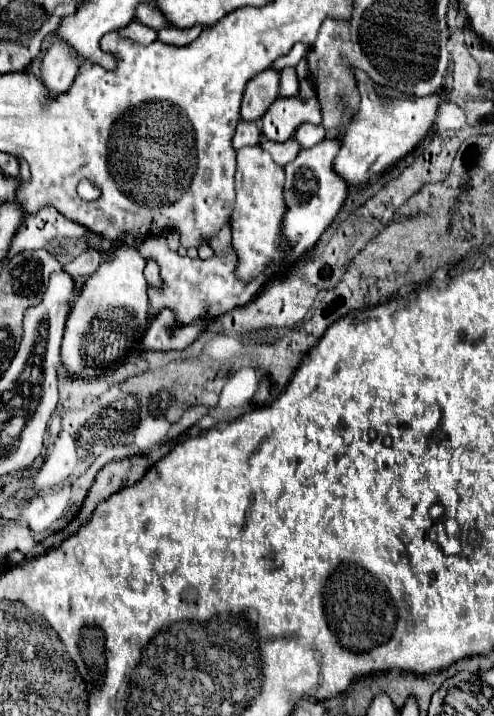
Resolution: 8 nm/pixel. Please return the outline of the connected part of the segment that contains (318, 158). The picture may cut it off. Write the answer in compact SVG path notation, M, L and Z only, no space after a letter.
M324 137L324 141L320 141L312 149L302 149L298 157L286 167L284 199L288 205L288 213L284 217L284 233L292 247L292 253L288 255L292 257L292 261L296 261L318 243L320 235L334 221L348 197L348 183L332 169L338 151L340 141L334 137Z

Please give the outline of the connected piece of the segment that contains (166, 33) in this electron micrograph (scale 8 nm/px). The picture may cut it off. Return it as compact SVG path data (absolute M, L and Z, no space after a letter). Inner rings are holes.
M194 25L190 29L178 29L178 27L166 27L158 31L158 39L162 43L170 43L170 45L188 45L192 43L198 35L200 35L202 27Z

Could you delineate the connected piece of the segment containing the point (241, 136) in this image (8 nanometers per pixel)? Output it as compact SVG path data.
M240 121L234 133L234 149L242 149L246 145L258 145L262 139L260 127L258 123L250 123L250 121Z

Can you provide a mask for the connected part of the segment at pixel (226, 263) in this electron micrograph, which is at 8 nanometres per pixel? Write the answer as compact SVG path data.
M148 237L146 241L138 247L138 251L146 259L154 259L160 267L160 277L164 281L164 289L148 289L150 297L150 315L156 315L160 309L170 307L176 313L178 321L196 321L198 317L218 317L222 313L228 313L234 307L246 305L252 301L252 297L262 289L266 283L264 277L258 277L256 281L244 285L236 279L234 275L234 265L236 265L236 255L230 251L226 257L218 259L190 259L190 257L180 257L176 251L170 251L166 245L165 237Z

